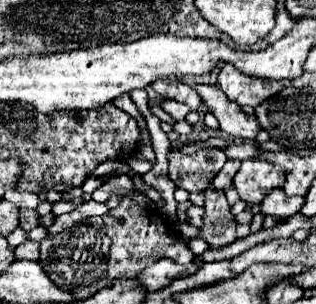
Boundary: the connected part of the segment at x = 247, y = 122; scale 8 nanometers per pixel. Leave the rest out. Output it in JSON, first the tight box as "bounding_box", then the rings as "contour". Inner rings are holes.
{"bounding_box":[197,86,261,140],"contour":[[[197,86],[197,94],[205,102],[205,106],[213,112],[213,116],[219,120],[219,126],[223,132],[235,138],[255,140],[255,136],[261,130],[257,118],[245,116],[237,104],[225,98],[219,86]]]}

